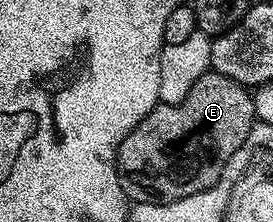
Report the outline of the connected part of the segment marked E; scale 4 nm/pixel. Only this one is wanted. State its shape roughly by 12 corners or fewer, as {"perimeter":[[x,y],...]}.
{"perimeter":[[210,70],[116,151],[129,201],[214,186],[257,123]]}

